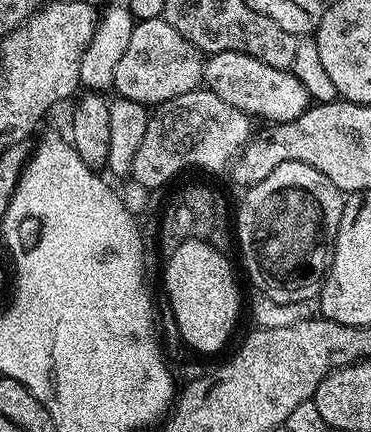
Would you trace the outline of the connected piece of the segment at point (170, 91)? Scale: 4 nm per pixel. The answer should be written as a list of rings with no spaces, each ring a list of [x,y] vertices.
[[[165,19],[140,21],[135,24],[124,55],[120,55],[120,63],[116,63],[112,89],[117,96],[136,99],[136,103],[147,107],[157,107],[168,99],[176,99],[176,95],[199,88],[203,84],[203,64],[204,57],[199,49],[188,43],[188,39]]]

